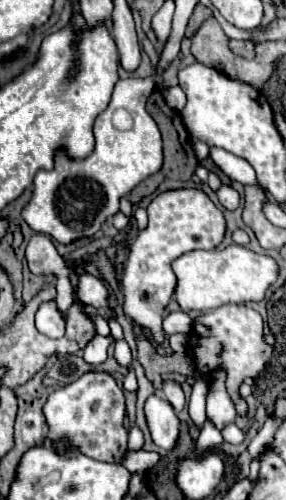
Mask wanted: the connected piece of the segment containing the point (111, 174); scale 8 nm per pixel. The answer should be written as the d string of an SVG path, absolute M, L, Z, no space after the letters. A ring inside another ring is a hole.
M155 76L119 80L107 110L103 110L93 124L93 154L85 160L73 162L63 152L59 152L55 156L55 168L51 172L39 170L35 174L33 196L21 212L23 220L31 226L31 230L51 236L59 244L71 244L75 240L89 238L101 230L103 222L107 222L119 212L119 202L123 196L129 196L137 184L161 170L161 134L155 120L145 110L145 102L153 88ZM73 178L87 178L97 184L65 184ZM79 214L83 214L85 220L81 220Z

